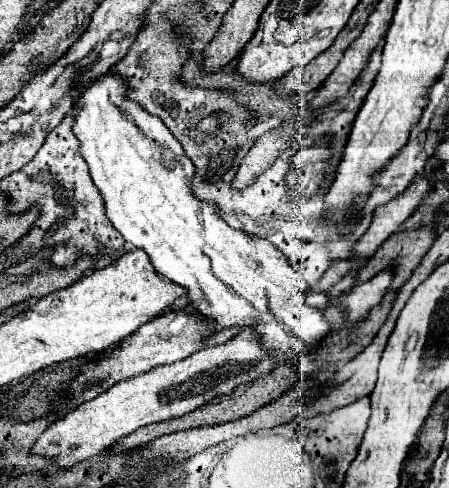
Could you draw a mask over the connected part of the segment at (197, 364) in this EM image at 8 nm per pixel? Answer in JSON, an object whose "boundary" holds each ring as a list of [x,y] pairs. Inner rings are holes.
{"boundary":[[[241,331],[241,335],[229,339],[223,345],[205,347],[173,365],[161,365],[139,377],[113,385],[103,395],[79,405],[75,411],[51,423],[37,437],[31,453],[51,459],[53,465],[61,471],[71,469],[85,459],[97,457],[117,439],[133,433],[135,429],[183,417],[185,413],[201,407],[205,401],[231,393],[237,385],[249,383],[275,367],[275,357],[271,357],[269,351],[261,349],[259,339],[249,331]]]}

